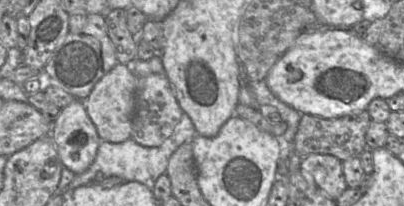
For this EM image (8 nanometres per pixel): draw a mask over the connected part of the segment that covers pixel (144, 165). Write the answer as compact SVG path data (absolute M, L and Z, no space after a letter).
M183 113L172 135L159 147L144 147L136 143L132 138L121 143L100 141L94 162L85 172L74 176L69 185L69 189L87 185L94 180L96 173L103 173L104 176L117 176L126 181L139 182L150 190L153 190L158 177L162 174L166 174L171 155L183 143L192 141L196 135L197 133L193 122L186 113Z

